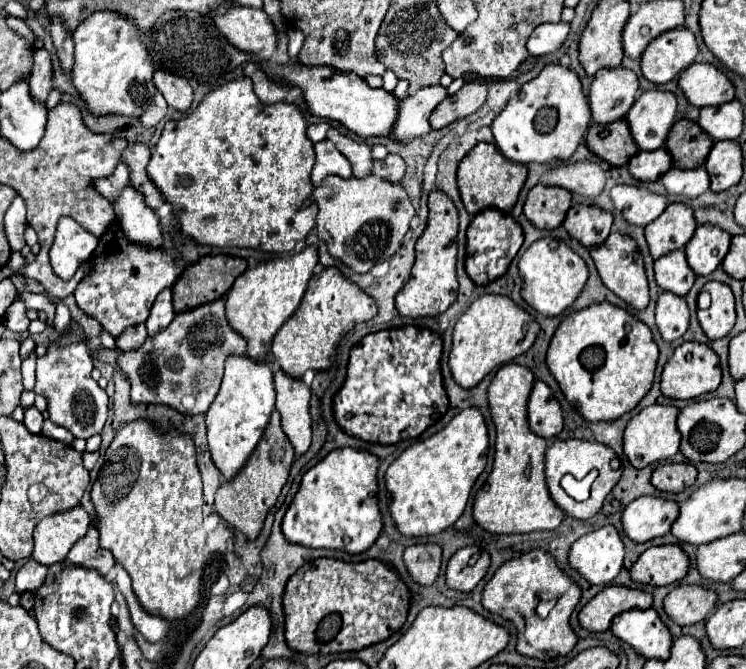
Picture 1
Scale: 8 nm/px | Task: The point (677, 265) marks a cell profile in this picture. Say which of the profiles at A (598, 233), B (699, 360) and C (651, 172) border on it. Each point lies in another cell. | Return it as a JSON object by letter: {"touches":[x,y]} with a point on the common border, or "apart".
{"A":"apart","B":"apart","C":"apart"}

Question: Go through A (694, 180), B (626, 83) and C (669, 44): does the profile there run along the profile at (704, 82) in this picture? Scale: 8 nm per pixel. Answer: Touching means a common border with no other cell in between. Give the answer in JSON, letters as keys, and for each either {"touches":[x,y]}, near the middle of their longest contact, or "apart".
{"A":"apart","B":"apart","C":{"touches":[687,67]}}

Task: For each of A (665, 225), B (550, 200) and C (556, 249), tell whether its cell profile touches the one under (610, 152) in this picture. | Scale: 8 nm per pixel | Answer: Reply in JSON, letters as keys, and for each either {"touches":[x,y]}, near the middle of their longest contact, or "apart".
{"A":"apart","B":"apart","C":"apart"}

